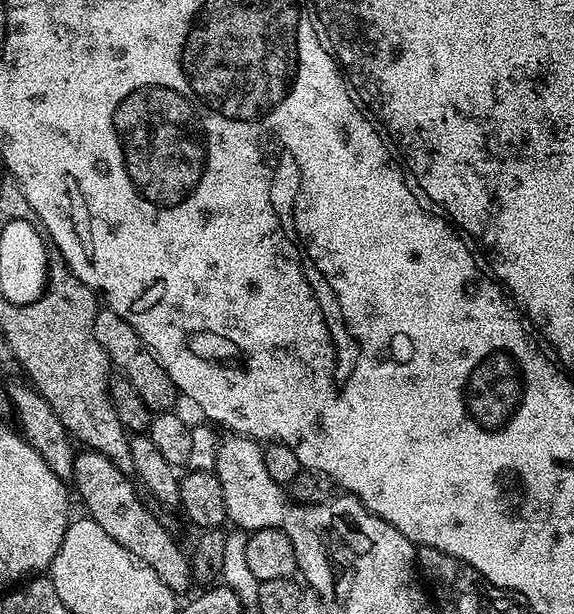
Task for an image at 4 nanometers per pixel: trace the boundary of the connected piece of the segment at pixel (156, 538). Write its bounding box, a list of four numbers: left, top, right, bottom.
[73,450,193,594]

